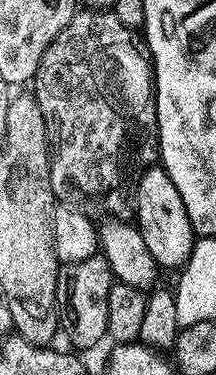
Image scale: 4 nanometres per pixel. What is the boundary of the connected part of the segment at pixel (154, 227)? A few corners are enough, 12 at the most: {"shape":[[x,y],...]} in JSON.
{"shape":[[164,168],[137,177],[135,223],[158,269],[180,269],[195,243]]}

